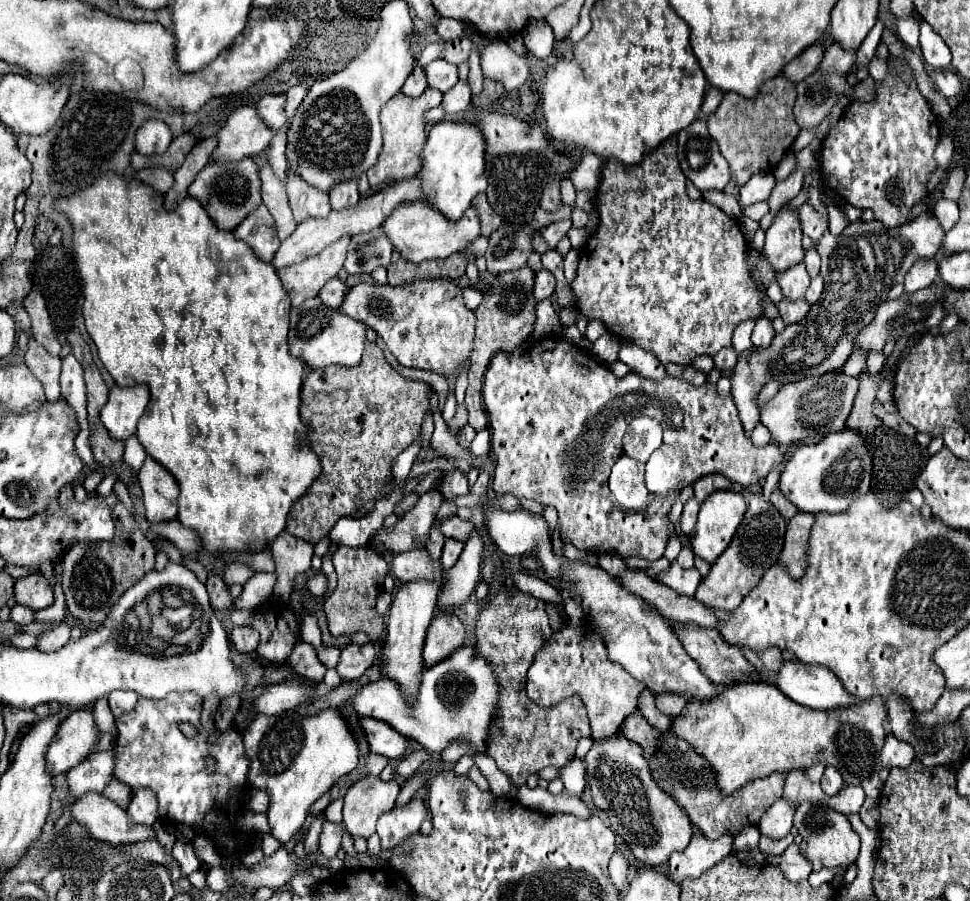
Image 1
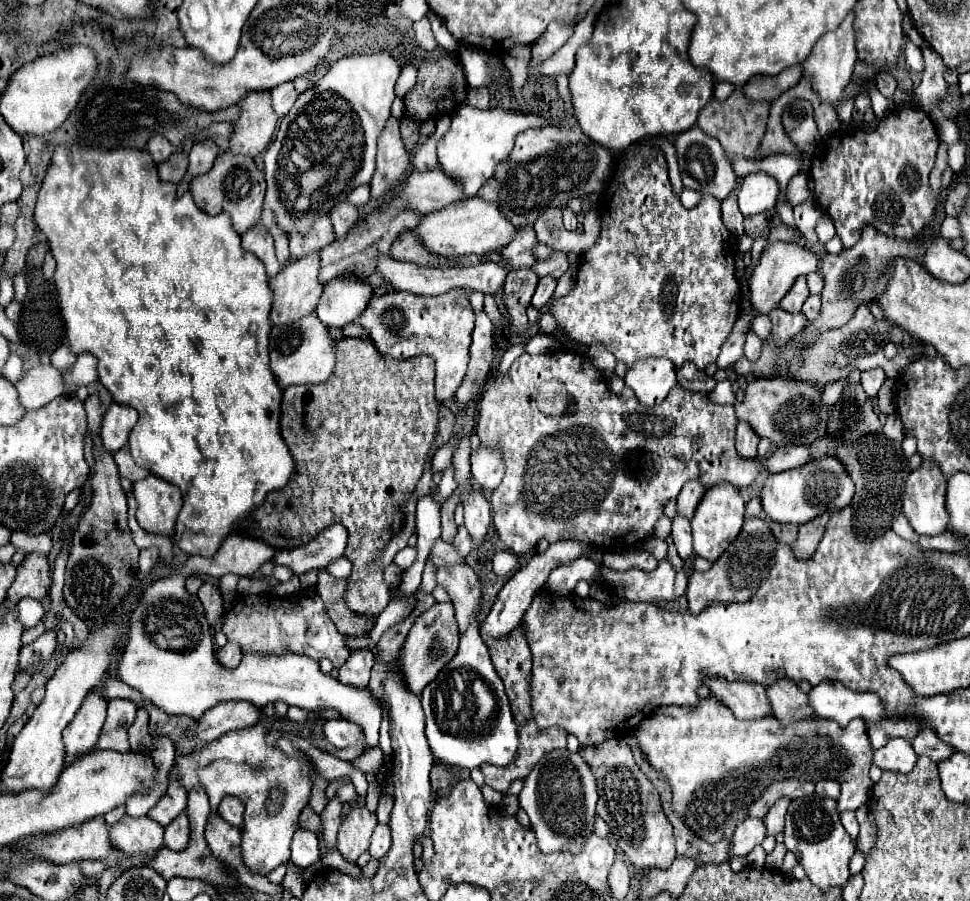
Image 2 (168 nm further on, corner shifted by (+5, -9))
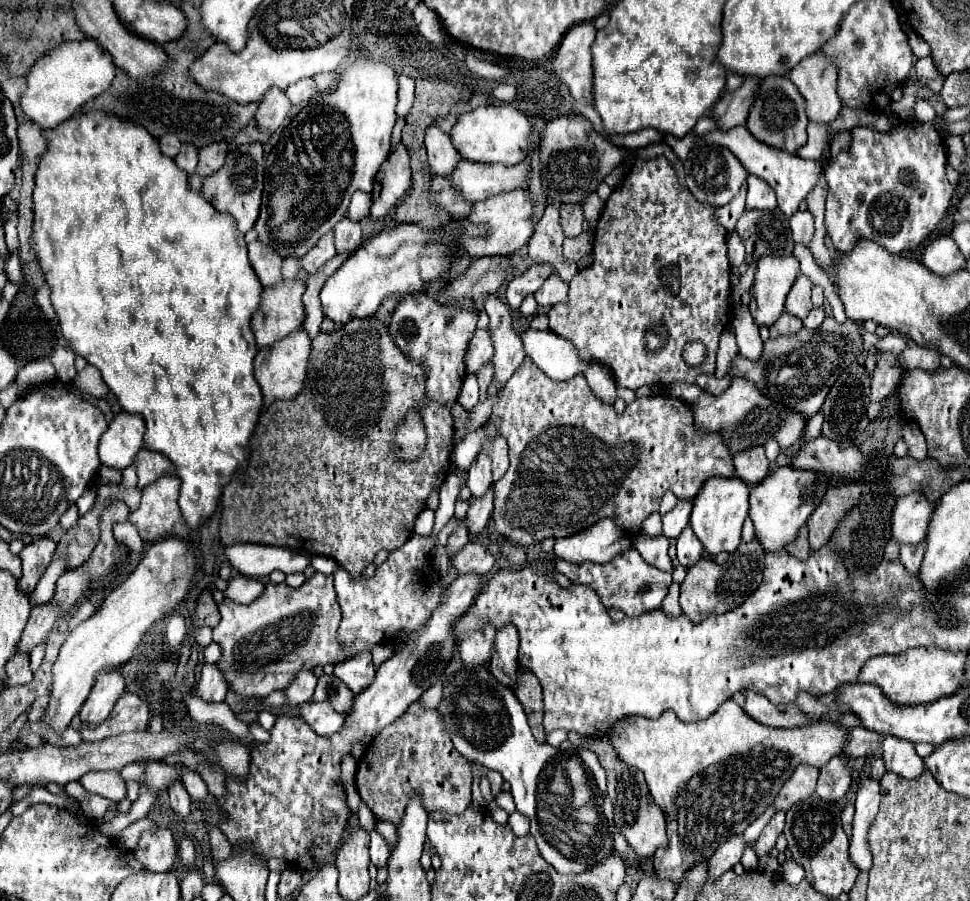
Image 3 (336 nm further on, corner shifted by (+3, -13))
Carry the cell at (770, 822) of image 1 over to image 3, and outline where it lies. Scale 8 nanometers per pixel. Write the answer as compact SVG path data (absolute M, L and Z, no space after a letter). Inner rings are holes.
M743 834L739 836L731 836L731 840L727 840L725 844L721 844L715 854L709 860L709 876L719 878L723 872L731 870L743 856L745 850L745 838Z

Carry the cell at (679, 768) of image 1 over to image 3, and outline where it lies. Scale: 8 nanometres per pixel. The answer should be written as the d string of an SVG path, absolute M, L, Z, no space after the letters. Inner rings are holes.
M801 764L795 774L783 784L783 788L779 790L779 794L775 796L773 808L775 810L789 810L793 804L797 804L799 800L809 798L815 792L815 784L817 784L817 768L811 768L807 764Z

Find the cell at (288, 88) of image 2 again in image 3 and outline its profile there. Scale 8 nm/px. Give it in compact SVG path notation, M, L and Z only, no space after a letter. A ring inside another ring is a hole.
M305 78L305 80L299 80L291 86L287 86L285 92L287 92L287 98L291 100L291 104L303 104L303 102L311 100L311 96L317 94L317 88L311 78Z

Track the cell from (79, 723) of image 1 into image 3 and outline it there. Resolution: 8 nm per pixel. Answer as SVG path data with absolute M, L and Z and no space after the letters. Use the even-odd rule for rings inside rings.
M111 670L111 672L103 672L99 674L99 680L91 692L91 696L87 698L87 702L83 704L81 712L79 712L79 724L81 726L99 726L107 720L111 708L115 706L117 698L123 694L125 690L125 682L119 670Z

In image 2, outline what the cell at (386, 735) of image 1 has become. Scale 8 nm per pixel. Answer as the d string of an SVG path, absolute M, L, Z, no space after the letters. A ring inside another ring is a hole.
M339 718L339 720L325 720L323 734L337 748L347 748L347 746L351 746L351 744L355 744L359 740L365 742L363 730L357 724L349 722L349 720L343 720L343 718Z

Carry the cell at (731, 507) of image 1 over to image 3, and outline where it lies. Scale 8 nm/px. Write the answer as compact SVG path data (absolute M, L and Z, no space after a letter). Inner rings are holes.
M717 476L705 482L701 492L695 496L689 524L695 536L701 540L707 554L715 556L719 552L733 552L739 546L741 526L743 526L743 520L747 518L747 508L749 508L749 486L737 476L733 478Z

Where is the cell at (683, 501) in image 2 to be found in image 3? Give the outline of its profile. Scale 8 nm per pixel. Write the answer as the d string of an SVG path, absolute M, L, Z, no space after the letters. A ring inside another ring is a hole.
M677 500L677 506L663 516L663 536L673 540L681 534L681 530L689 524L689 516L693 510L693 502L691 500Z

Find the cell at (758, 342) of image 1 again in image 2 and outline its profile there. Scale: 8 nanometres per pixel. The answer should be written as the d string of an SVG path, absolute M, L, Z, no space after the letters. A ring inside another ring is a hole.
M749 330L747 342L745 342L745 356L747 356L751 362L755 362L755 360L761 356L761 348L763 348L763 340L761 340L753 330Z

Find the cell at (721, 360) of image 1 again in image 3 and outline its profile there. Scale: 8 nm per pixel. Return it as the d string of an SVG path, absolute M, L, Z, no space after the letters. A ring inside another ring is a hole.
M763 256L751 288L751 316L757 326L771 326L785 308L785 298L799 274L795 256Z

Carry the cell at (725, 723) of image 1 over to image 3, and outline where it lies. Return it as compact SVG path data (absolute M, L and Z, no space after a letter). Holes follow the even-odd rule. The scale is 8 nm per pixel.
M727 700L715 714L701 722L681 722L671 710L667 710L655 720L627 716L607 732L607 738L615 746L621 762L639 768L645 774L649 792L665 814L669 846L655 854L653 864L659 878L673 880L675 884L683 880L683 874L693 864L709 858L719 844L727 842L735 834L743 834L743 830L771 806L779 788L787 778L791 778L791 772L795 772L799 764L823 768L823 764L835 756L847 758L847 736L847 728L829 722L807 724L801 728L769 728L749 718L735 700Z

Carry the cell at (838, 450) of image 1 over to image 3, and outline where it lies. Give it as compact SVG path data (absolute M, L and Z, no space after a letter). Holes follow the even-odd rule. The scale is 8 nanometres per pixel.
M791 466L775 468L765 480L751 488L751 510L749 518L755 524L755 538L763 544L767 552L777 552L791 540L795 540L797 530L807 522L811 512L821 504L829 486L829 478L813 470L797 470Z

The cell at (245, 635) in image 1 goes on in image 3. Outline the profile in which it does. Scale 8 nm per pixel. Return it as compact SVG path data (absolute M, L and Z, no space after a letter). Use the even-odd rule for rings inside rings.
M205 664L201 670L201 678L197 682L195 696L207 700L207 702L223 702L225 694L229 692L229 686L223 680L223 672L219 672L217 664Z

